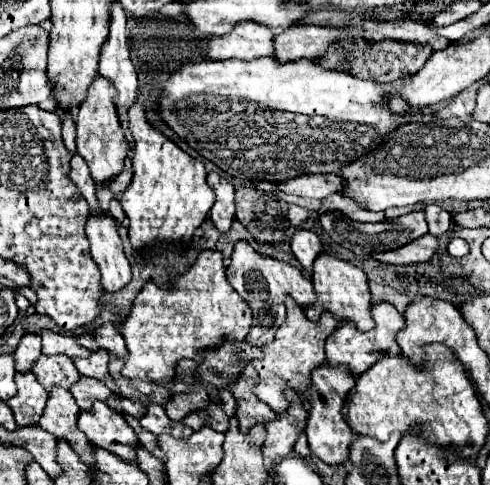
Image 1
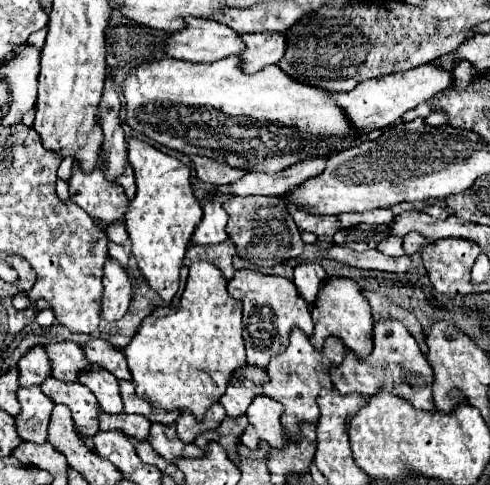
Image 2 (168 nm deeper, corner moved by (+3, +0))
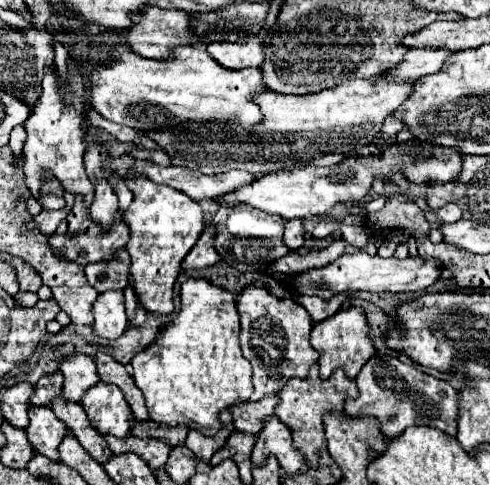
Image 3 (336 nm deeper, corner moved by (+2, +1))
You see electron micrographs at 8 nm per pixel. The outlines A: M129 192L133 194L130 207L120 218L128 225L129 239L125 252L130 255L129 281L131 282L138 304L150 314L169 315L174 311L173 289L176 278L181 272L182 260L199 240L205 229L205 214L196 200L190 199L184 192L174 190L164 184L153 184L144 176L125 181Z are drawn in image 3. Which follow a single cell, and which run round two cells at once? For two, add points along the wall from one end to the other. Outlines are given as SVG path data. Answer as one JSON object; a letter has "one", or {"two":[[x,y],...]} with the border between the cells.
{"A":"one"}

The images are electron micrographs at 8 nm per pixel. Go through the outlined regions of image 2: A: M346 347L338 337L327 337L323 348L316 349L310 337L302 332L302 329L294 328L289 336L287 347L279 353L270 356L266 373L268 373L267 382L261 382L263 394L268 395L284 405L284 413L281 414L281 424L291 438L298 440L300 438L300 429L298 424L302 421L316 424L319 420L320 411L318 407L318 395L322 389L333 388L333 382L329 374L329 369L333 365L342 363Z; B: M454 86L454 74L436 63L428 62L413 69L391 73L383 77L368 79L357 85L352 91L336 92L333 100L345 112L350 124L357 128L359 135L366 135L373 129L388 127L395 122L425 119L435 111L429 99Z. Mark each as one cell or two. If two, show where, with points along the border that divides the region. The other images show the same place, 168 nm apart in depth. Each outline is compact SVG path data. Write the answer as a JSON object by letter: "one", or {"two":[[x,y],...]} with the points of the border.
{"A":"one","B":{"two":[[427,102],[417,104],[408,110],[400,120]]}}

